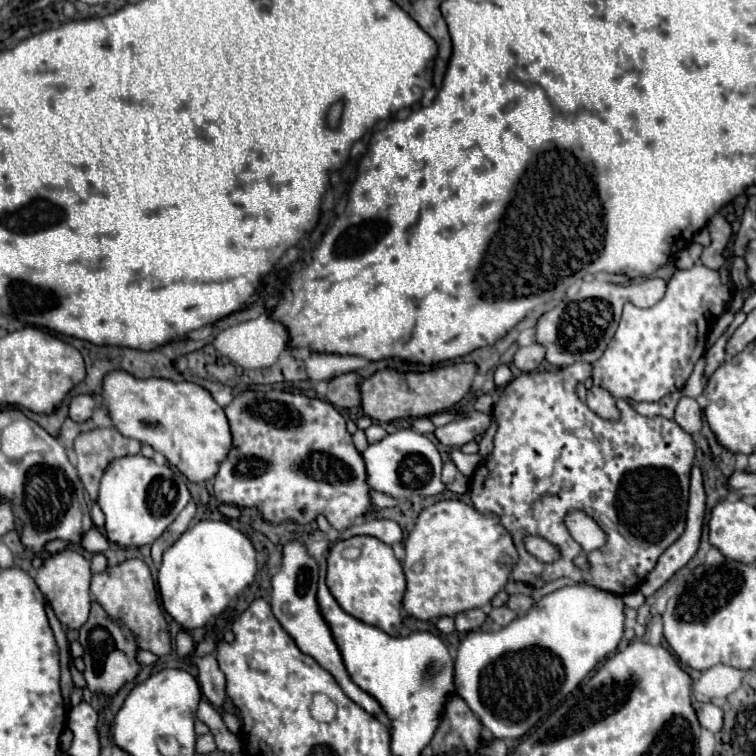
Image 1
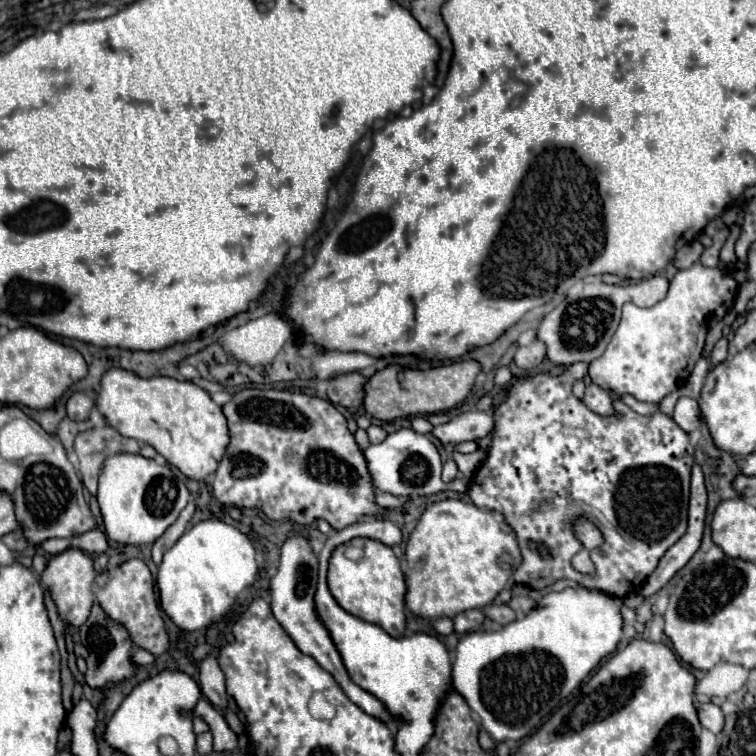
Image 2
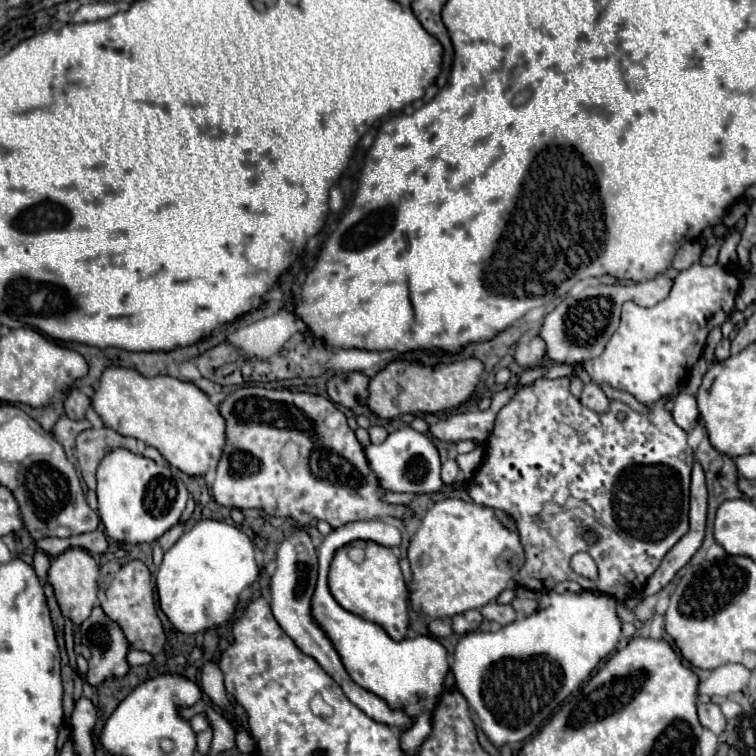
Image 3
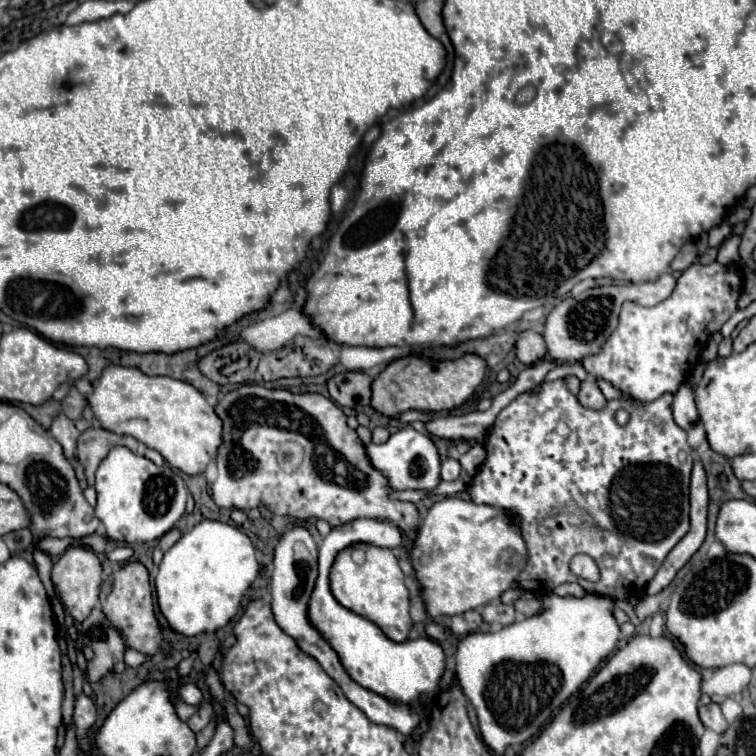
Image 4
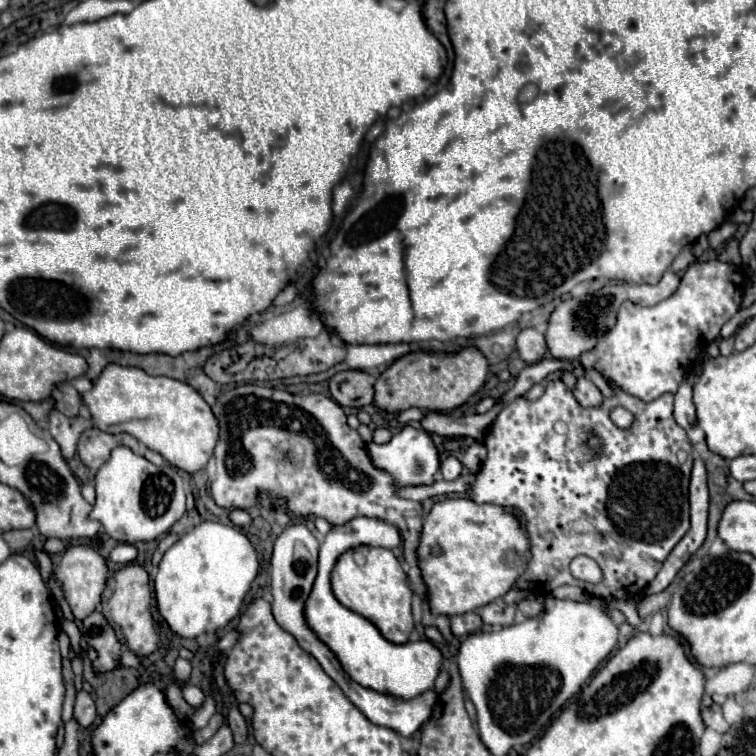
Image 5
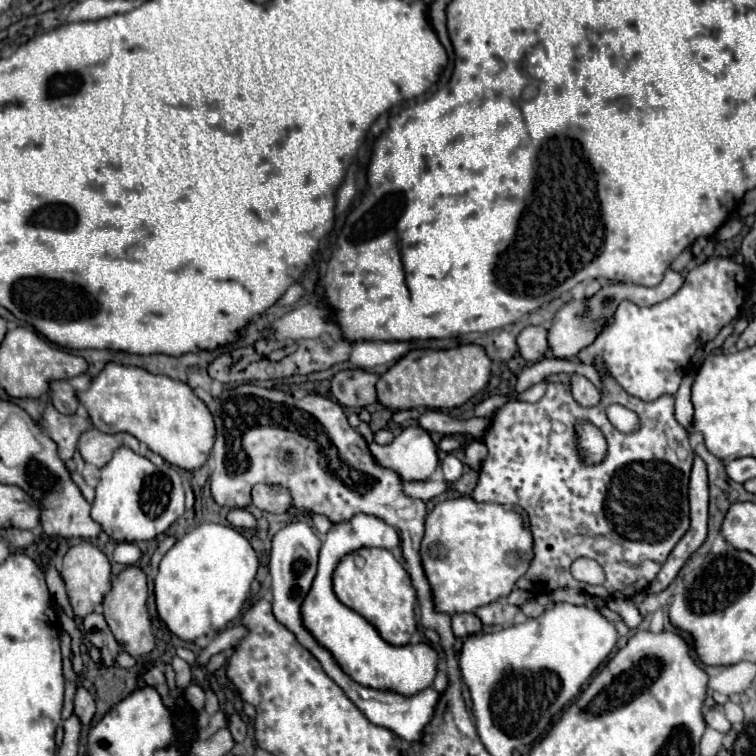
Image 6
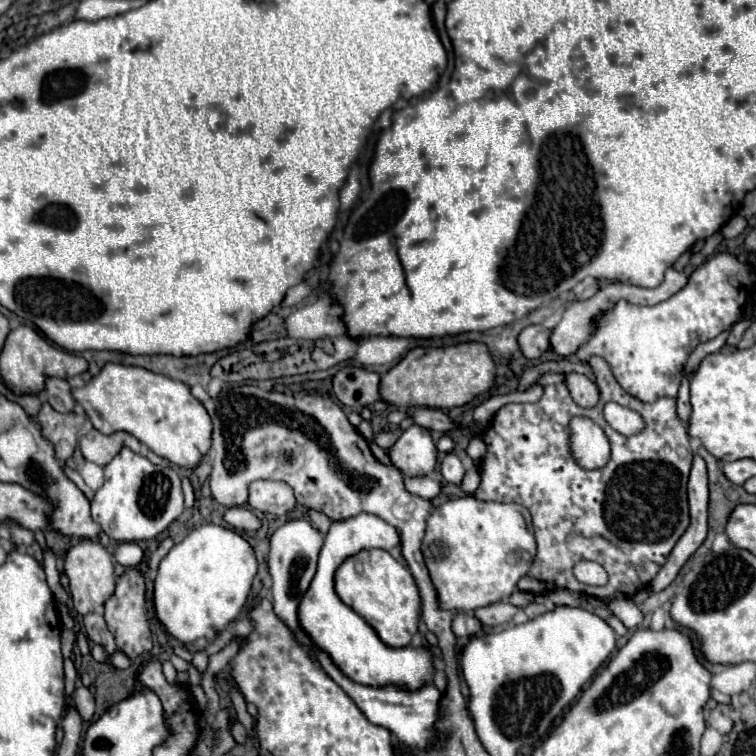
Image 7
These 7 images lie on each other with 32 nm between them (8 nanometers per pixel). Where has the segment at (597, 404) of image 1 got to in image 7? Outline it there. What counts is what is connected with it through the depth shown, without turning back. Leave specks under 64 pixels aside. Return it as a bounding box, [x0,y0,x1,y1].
[566,374,600,408]

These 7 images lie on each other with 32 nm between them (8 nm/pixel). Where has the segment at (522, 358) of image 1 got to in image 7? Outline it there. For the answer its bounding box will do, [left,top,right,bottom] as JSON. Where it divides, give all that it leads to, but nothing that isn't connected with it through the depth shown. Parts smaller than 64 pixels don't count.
[518,326,550,360]

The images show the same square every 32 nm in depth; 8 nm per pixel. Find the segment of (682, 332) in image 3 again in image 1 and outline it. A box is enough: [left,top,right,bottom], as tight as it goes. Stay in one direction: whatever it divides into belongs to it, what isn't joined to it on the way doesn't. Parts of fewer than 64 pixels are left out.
[592,264,732,402]

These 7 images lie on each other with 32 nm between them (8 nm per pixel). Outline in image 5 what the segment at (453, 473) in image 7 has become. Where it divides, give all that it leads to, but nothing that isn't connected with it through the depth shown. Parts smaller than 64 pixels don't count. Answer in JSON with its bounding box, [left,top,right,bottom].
[442,456,462,480]

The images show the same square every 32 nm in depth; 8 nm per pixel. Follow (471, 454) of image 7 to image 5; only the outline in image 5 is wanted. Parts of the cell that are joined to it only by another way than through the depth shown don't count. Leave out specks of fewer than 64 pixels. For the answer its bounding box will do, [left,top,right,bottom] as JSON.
[462,442,486,474]

